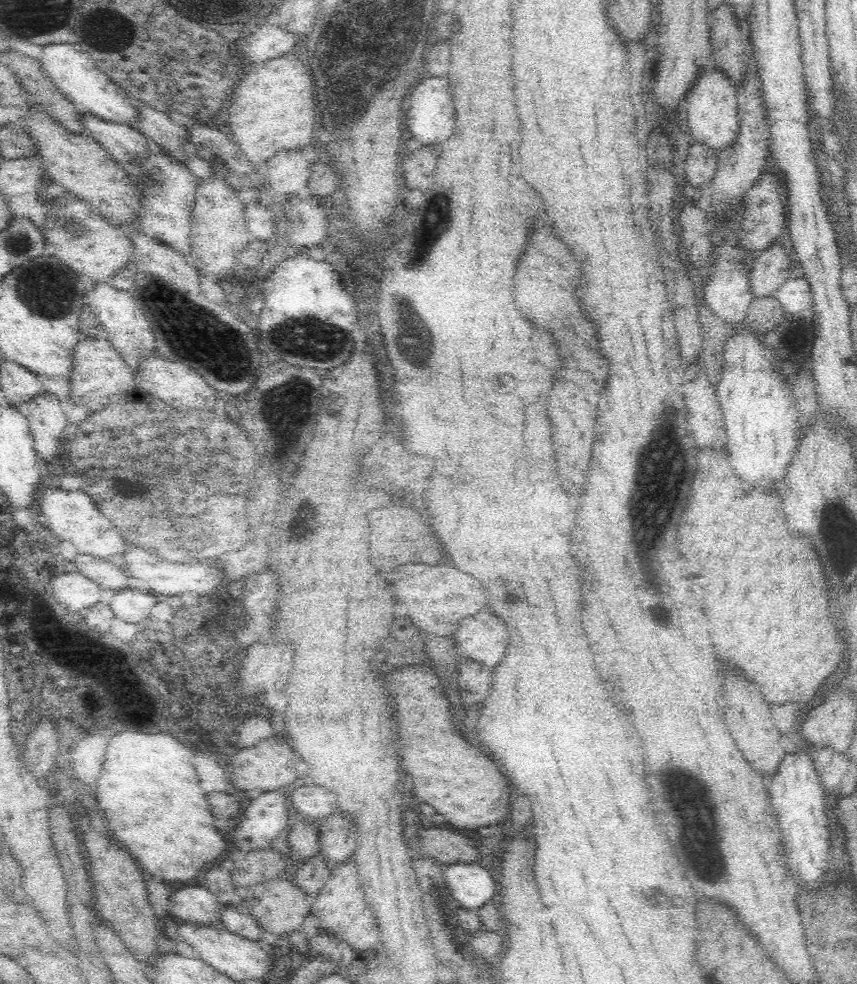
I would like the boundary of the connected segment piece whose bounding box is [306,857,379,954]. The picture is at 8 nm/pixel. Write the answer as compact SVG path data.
M350 857L344 864L338 866L329 876L326 884L320 892L311 899L310 911L315 918L316 932L306 936L311 939L314 935L332 935L341 942L346 942L352 951L360 954L375 947L378 941L378 925L374 921L372 911L366 907L366 897L360 889L358 877L356 877L356 867L354 867L354 857Z

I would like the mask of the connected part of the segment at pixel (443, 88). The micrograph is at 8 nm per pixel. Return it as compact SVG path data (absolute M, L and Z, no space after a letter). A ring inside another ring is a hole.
M428 77L420 79L410 94L410 104L405 106L404 121L408 132L412 134L412 142L420 142L422 146L442 144L452 136L454 130L454 105L452 91L446 77Z

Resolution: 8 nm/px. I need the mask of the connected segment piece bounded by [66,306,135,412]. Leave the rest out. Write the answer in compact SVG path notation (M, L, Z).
M84 306L82 314L80 314L80 332L86 334L86 336L81 336L86 340L77 342L76 348L72 352L74 366L68 376L69 392L66 397L78 407L88 408L86 412L98 412L100 408L104 408L112 394L135 391L132 390L134 388L133 370L124 362L110 341L103 337L100 329L102 326L98 318L92 314L92 308Z

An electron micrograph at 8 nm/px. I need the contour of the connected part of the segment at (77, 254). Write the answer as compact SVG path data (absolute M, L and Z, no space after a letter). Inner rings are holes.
M67 191L50 202L44 232L46 232L46 242L54 244L62 254L56 256L60 264L68 266L74 272L86 274L92 282L108 282L112 274L118 272L128 262L132 252L130 238L122 226L108 224L108 220L104 220L104 216L97 211L94 212L92 206ZM96 234L108 234L108 236L96 236Z

